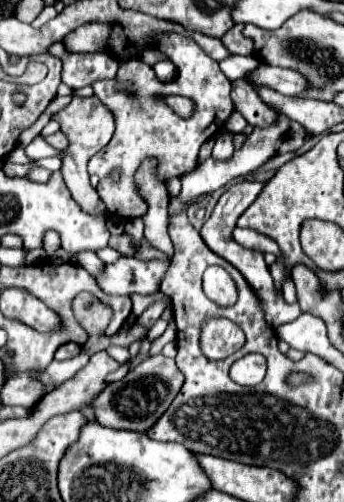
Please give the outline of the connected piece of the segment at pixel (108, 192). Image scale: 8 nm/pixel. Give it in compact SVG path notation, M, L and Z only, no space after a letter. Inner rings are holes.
M163 33L159 35L159 45L155 49L163 55L167 55L169 61L175 61L177 67L177 79L171 83L161 83L151 73L151 67L143 61L121 61L117 77L111 81L95 81L93 91L95 95L113 111L115 115L115 135L109 141L109 145L91 157L89 161L89 175L99 177L97 193L103 199L107 207L107 215L115 219L135 219L141 217L145 211L145 201L135 193L133 189L133 175L139 169L141 161L147 157L157 157L157 177L169 179L179 177L183 173L189 173L197 167L199 159L199 147L213 137L219 127L229 119L229 115L235 111L235 105L229 97L231 81L223 75L219 69L219 63L207 57L207 53L191 39L183 37L181 33ZM127 81L127 89L119 91L117 83ZM155 95L183 95L191 101L195 101L195 109L189 119L179 117L173 109L163 105L155 99ZM217 119L217 127L211 127L211 123ZM119 169L119 181L111 181L111 171Z

